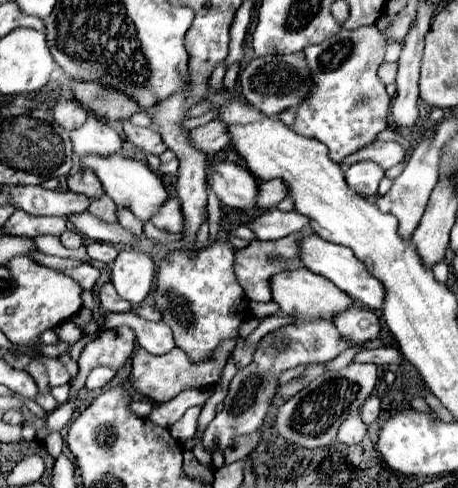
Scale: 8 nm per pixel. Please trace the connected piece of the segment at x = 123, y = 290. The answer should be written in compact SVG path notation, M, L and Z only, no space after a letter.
M123 249L113 261L111 283L115 285L117 293L133 305L139 305L149 295L153 277L153 259L137 249Z

